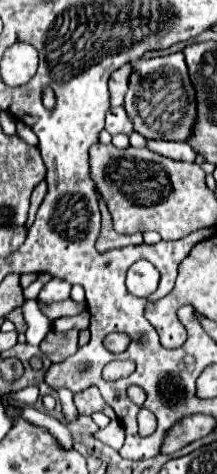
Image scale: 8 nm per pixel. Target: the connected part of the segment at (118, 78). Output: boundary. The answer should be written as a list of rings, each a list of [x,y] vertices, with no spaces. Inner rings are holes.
[[[124,65],[120,69],[116,69],[112,73],[112,79],[110,79],[110,103],[112,107],[118,107],[124,103],[124,95],[128,91],[128,81],[130,81],[130,75],[132,75],[132,67],[130,65]]]

